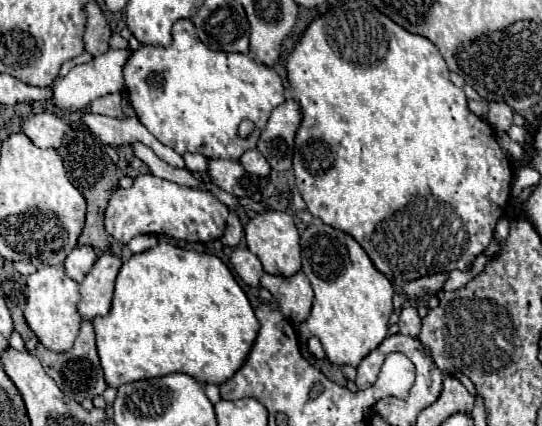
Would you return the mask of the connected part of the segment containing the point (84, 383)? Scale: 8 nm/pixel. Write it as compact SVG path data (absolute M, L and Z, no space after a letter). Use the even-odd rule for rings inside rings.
M83 320L81 324L81 332L73 344L73 348L69 352L63 352L63 354L55 354L55 352L49 352L47 348L43 346L37 346L35 350L35 356L41 360L43 364L43 370L55 380L55 384L61 388L61 392L69 398L73 398L75 402L83 402L85 398L93 400L95 396L101 396L107 388L105 384L105 378L103 378L103 370L101 370L101 364L99 364L99 356L97 356L97 350L95 350L95 332L93 332L93 324L91 320Z

